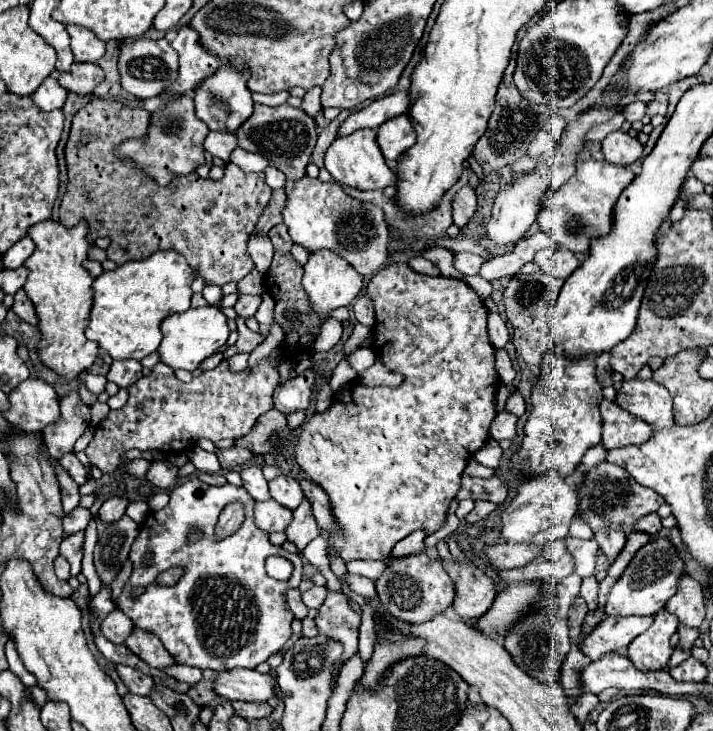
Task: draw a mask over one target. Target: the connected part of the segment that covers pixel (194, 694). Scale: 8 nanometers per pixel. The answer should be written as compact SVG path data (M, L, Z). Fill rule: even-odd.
M206 670L204 676L202 676L202 680L188 690L188 696L190 696L190 698L196 702L196 706L200 706L200 708L218 698L218 696L210 690L210 678L214 678L214 674L216 674L214 670Z

